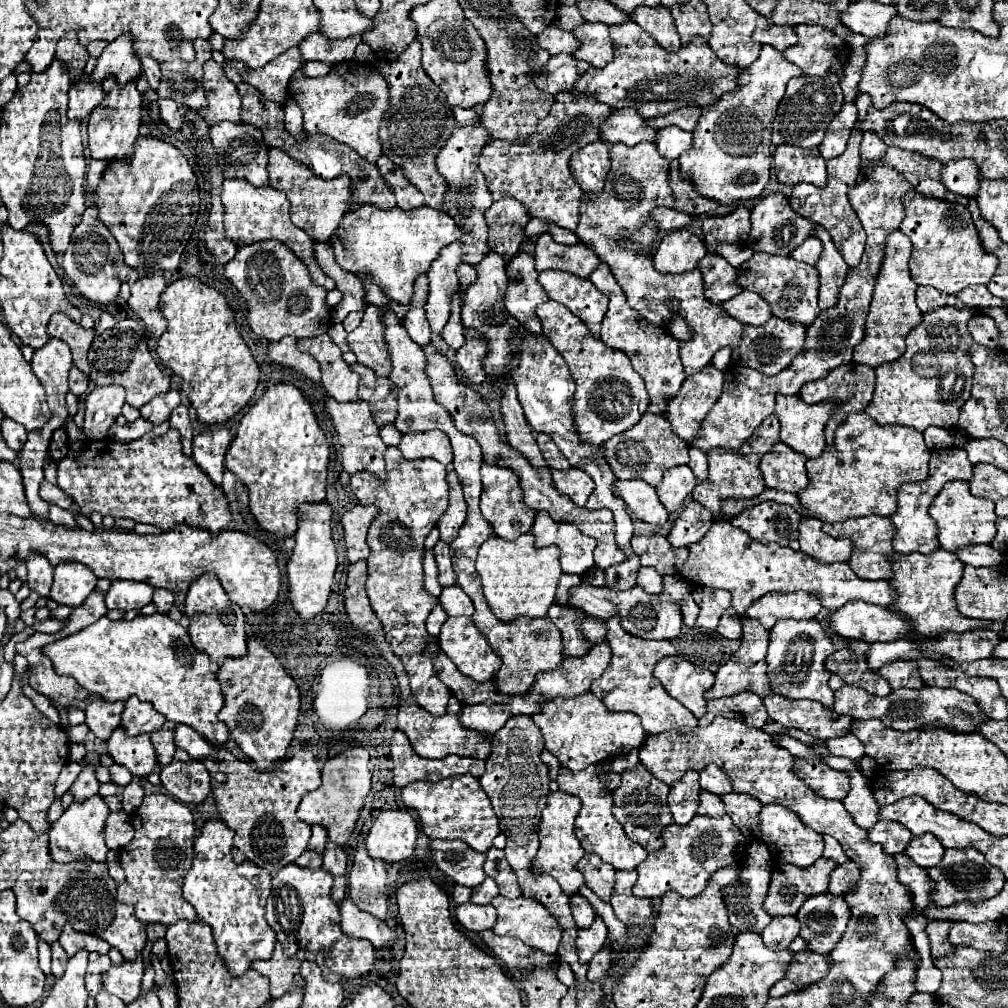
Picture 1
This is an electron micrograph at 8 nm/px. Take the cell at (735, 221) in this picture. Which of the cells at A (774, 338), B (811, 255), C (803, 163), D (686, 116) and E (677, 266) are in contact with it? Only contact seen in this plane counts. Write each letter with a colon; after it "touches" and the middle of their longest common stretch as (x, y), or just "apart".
A: apart
B: apart
C: apart
D: apart
E: touches (705, 244)

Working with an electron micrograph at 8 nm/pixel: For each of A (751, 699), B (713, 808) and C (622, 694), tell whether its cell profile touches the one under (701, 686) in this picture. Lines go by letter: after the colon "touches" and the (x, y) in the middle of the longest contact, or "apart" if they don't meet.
A: touches (705, 711)
B: apart
C: touches (666, 690)

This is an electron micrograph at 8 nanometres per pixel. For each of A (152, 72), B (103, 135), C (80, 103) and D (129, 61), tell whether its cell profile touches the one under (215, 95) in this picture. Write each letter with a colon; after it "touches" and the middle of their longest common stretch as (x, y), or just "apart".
A: apart
B: apart
C: apart
D: apart

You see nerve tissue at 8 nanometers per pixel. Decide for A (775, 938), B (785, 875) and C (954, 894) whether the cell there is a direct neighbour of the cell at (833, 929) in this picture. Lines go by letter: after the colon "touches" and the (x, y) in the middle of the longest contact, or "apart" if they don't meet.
A: touches (799, 924)
B: touches (807, 898)
C: apart

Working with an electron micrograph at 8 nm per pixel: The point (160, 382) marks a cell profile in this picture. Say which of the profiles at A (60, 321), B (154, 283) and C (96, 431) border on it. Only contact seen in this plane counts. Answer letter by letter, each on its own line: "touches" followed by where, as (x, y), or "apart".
A: touches (87, 355)
B: touches (144, 324)
C: touches (116, 384)

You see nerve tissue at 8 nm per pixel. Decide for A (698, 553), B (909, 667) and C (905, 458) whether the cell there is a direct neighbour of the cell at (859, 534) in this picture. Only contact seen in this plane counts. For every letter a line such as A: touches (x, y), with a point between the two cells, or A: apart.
A: touches (864, 578)
B: apart
C: touches (856, 517)

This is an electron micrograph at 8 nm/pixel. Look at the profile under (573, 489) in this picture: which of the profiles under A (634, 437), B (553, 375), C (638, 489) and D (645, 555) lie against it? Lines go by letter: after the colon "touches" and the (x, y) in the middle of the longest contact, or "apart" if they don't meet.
A: apart
B: touches (590, 478)
C: apart
D: apart

